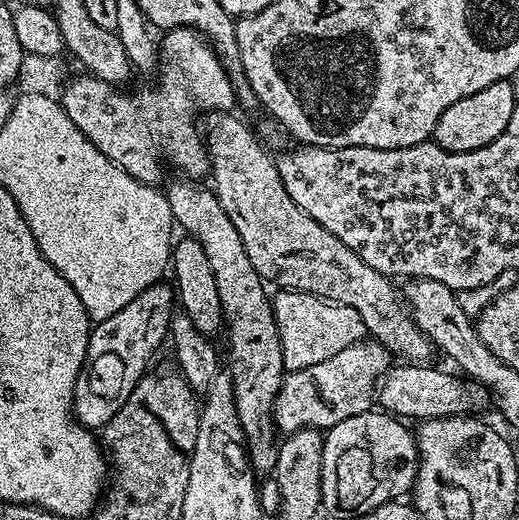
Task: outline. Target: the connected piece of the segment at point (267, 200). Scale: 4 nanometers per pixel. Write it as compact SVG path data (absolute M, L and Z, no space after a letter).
M214 112L208 116L209 121L202 122L201 127L207 155L211 159L210 184L221 207L225 207L225 215L229 215L229 223L237 227L237 235L241 235L241 243L245 243L245 255L249 255L253 271L257 271L257 275L263 278L264 282L271 284L272 281L275 284L273 286L280 290L311 293L326 301L355 308L364 321L366 332L380 345L385 346L389 353L407 363L430 362L432 343L415 325L402 292L397 285L395 289L396 282L381 271L369 267L369 263L365 263L365 259L345 247L345 243L341 243L337 235L325 231L325 227L321 227L317 219L301 211L301 207L297 207L297 203L289 199L289 191L285 191L285 183L281 183L276 158L270 157L263 150L262 143L253 130L247 129L245 122L231 116L235 115L230 112Z

